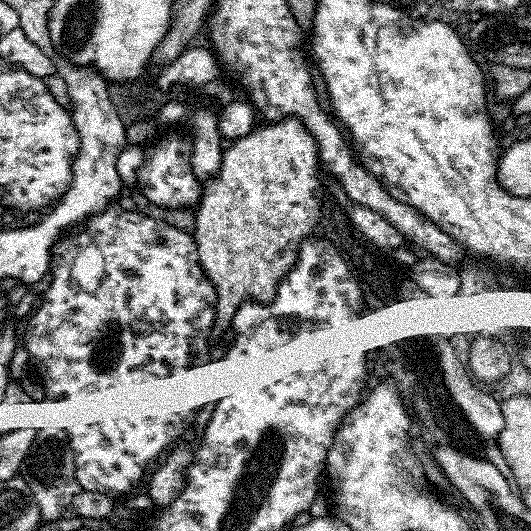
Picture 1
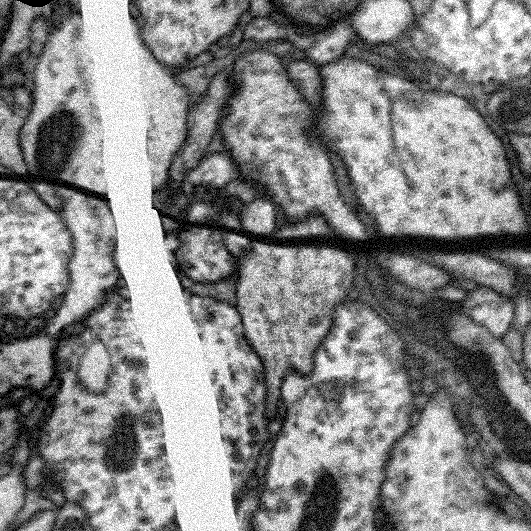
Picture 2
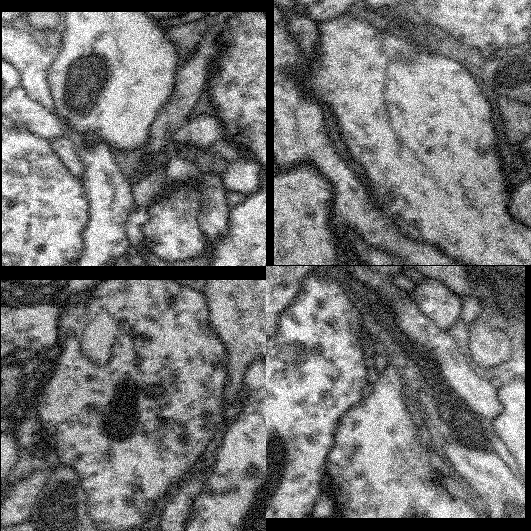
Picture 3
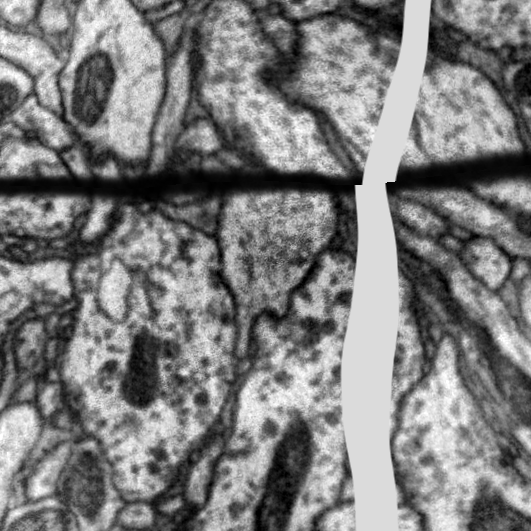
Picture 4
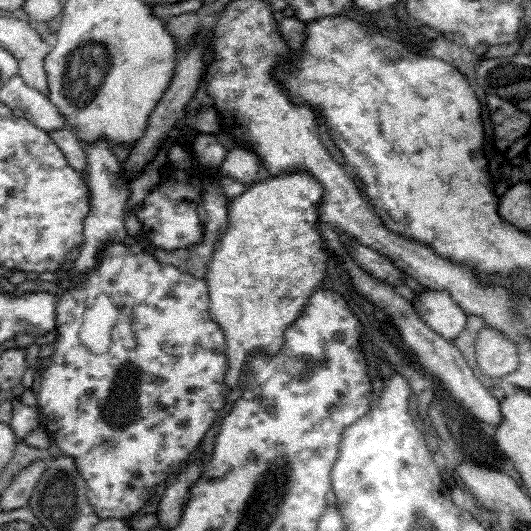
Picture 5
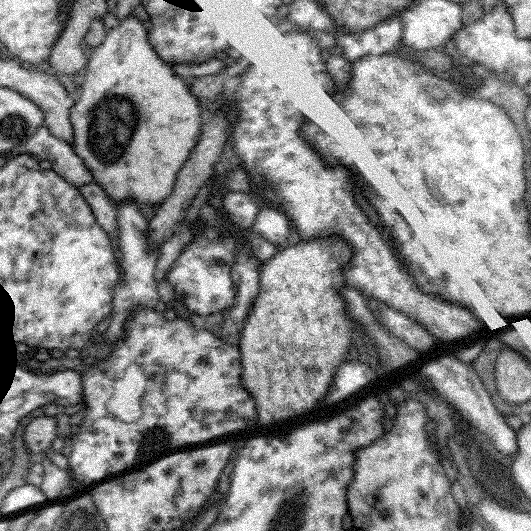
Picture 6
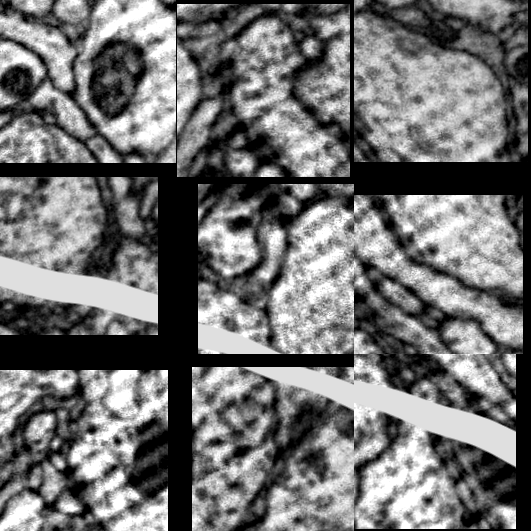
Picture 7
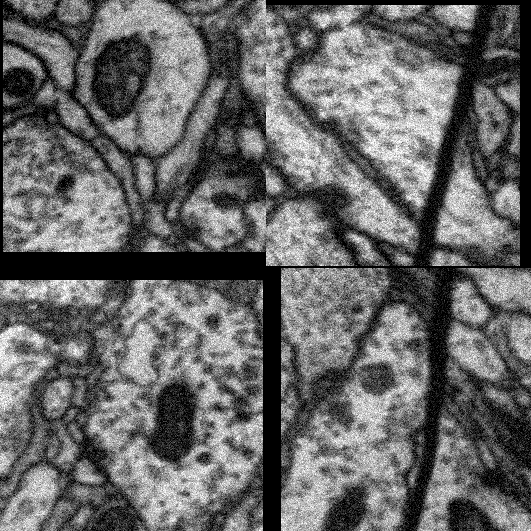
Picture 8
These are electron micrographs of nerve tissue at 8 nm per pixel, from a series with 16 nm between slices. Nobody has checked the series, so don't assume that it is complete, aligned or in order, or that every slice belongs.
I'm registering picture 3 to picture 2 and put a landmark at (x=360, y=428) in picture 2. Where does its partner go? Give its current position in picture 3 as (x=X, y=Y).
(x=317, y=393)

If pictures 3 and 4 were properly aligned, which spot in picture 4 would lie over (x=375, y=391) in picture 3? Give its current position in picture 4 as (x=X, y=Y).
(x=434, y=367)

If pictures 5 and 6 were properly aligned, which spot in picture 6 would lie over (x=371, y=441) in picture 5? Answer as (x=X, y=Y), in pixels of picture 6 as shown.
(x=387, y=465)

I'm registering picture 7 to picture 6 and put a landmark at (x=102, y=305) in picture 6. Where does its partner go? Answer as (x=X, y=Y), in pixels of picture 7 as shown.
(x=93, y=238)

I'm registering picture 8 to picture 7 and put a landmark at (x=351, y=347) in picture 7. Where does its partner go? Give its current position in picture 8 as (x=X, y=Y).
(x=362, y=329)

